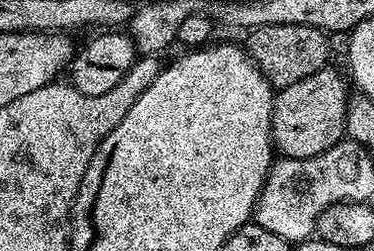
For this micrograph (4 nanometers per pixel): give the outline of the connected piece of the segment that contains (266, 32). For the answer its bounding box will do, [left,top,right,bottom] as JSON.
[246,24,329,90]

